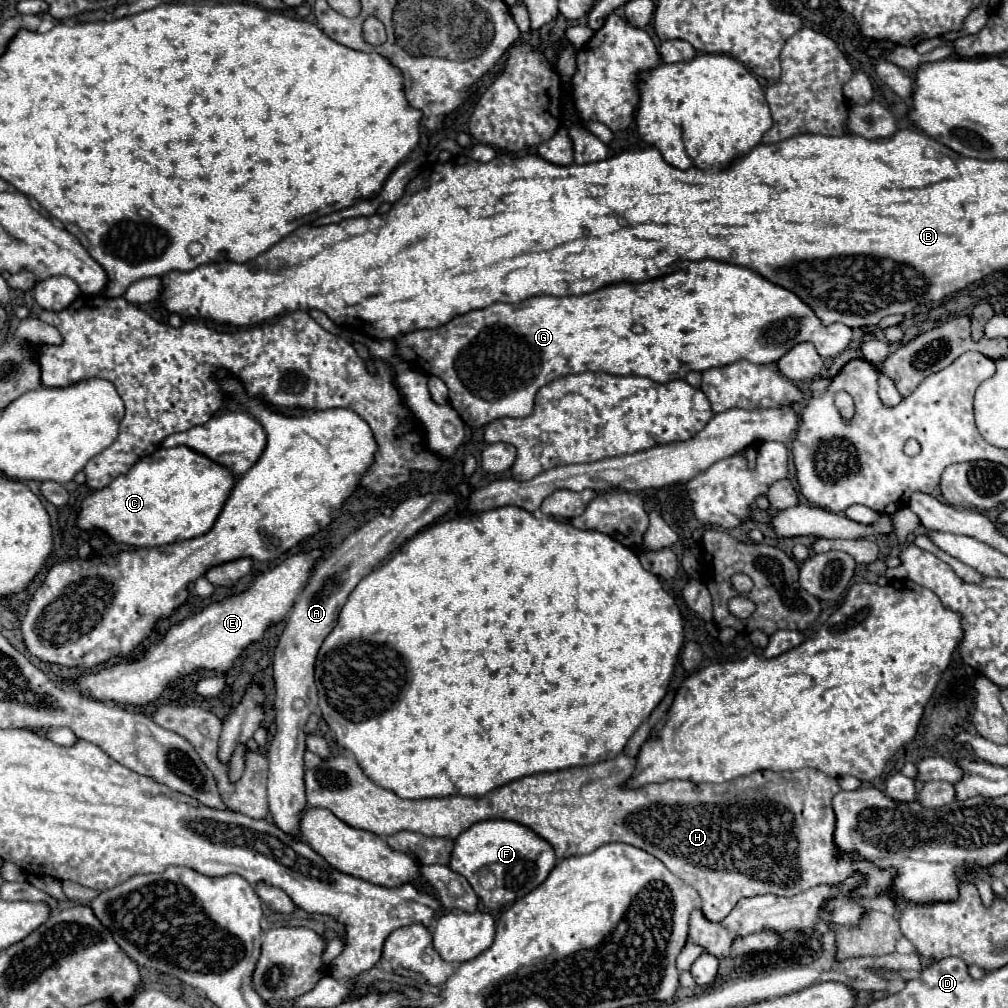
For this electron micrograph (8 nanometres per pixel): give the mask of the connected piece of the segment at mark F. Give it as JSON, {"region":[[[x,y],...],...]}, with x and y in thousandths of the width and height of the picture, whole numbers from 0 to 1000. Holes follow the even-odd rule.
{"region":[[[491,813],[475,814],[451,832],[445,862],[459,868],[469,880],[471,888],[487,902],[505,898],[527,886],[543,872],[551,856],[553,850],[549,840],[541,832],[531,828],[525,820],[515,818],[511,814]],[[495,882],[501,884],[499,892],[489,892],[489,886]]]}

